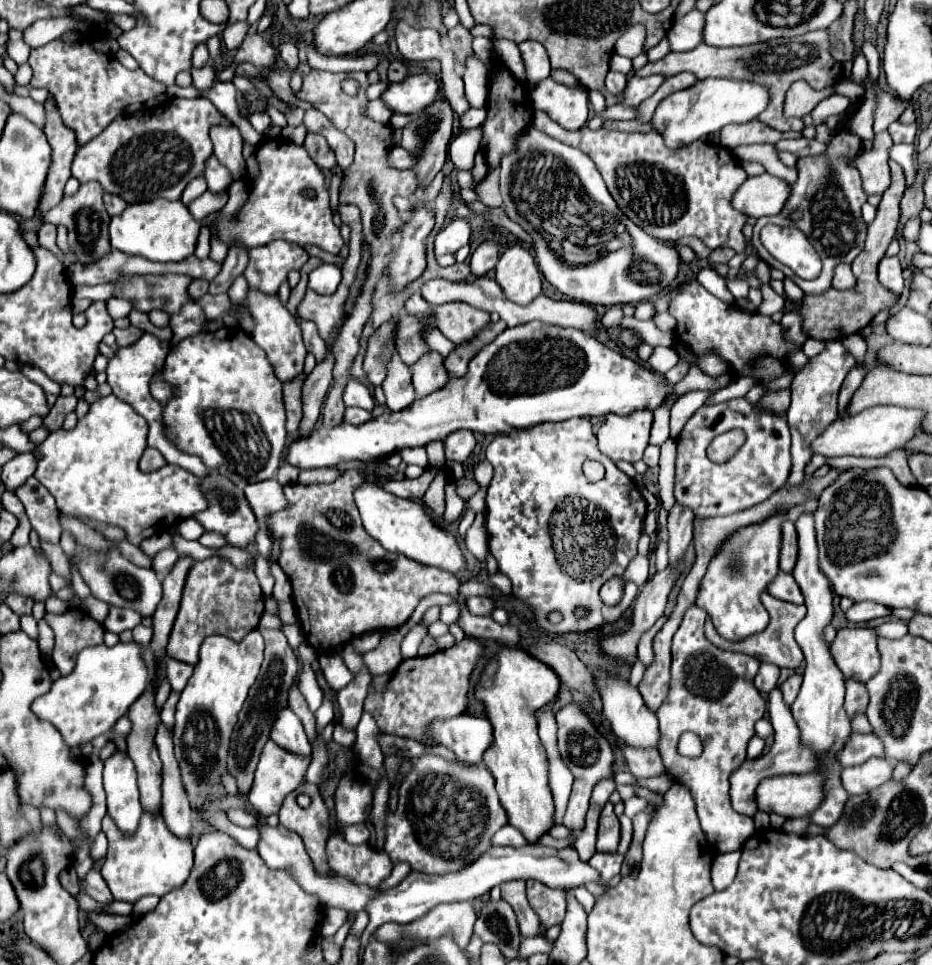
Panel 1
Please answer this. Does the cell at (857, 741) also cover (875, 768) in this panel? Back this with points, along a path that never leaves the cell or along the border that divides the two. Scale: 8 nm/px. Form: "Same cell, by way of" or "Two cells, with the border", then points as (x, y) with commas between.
Two cells, with the border (843, 768), (854, 767), (866, 763), (869, 759), (872, 758), (886, 758)

